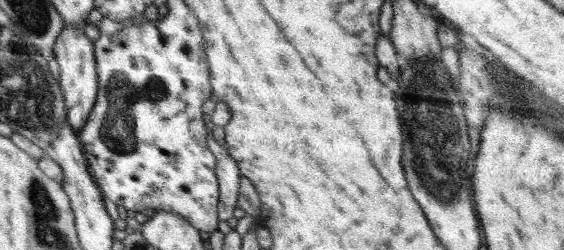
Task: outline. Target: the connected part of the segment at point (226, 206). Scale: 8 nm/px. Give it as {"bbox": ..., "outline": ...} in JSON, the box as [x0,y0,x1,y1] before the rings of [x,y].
{"bbox":[207,136,241,220],"outline":[[[210,136],[207,140],[209,150],[215,155],[216,172],[219,185],[218,219],[229,220],[237,207],[241,174],[237,163],[230,157],[226,147],[221,147]]]}

